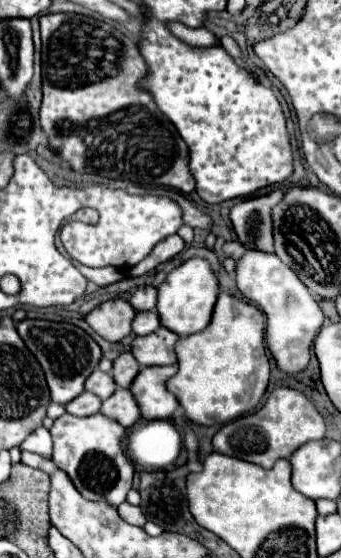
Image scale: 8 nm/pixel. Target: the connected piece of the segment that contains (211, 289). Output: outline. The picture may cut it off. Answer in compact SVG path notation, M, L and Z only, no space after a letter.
M193 258L171 270L165 278L165 282L159 286L157 296L157 314L161 320L161 326L169 328L171 332L179 336L191 336L195 332L201 332L209 320L211 312L217 300L217 278L209 266L207 260Z

